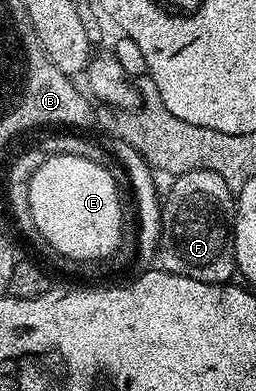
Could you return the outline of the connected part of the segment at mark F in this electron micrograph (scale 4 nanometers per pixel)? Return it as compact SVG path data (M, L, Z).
M194 170L178 175L175 182L161 198L162 214L160 222L163 225L160 234L160 246L157 262L162 269L171 274L185 276L189 280L201 280L202 282L218 282L227 284L236 277L234 228L236 199L230 186L217 176L217 172L208 170Z

